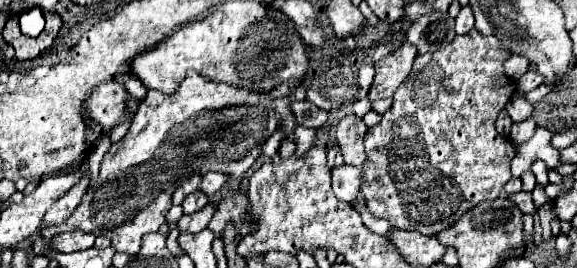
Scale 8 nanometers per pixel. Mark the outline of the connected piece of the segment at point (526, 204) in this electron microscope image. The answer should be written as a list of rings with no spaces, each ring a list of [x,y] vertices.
[[[514,192],[508,196],[520,212],[526,212],[526,214],[534,214],[534,202],[532,202],[532,194],[528,192]]]

